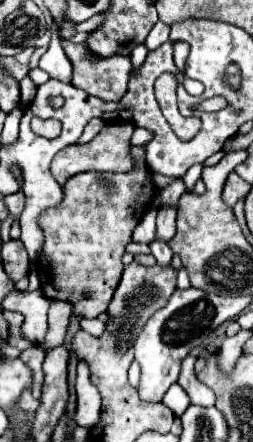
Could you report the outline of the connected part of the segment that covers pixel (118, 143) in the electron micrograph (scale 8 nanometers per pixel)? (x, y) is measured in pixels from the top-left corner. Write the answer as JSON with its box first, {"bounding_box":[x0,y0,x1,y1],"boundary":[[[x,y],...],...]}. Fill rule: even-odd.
{"bounding_box":[53,124,137,184],"boundary":[[[105,124],[103,130],[87,144],[79,144],[79,146],[67,146],[65,150],[61,150],[55,158],[53,158],[53,176],[57,178],[59,184],[65,184],[67,178],[79,174],[79,172],[89,172],[89,170],[97,170],[97,172],[129,172],[137,166],[137,162],[131,156],[131,144],[129,144],[131,132],[127,130],[127,124]]]}

